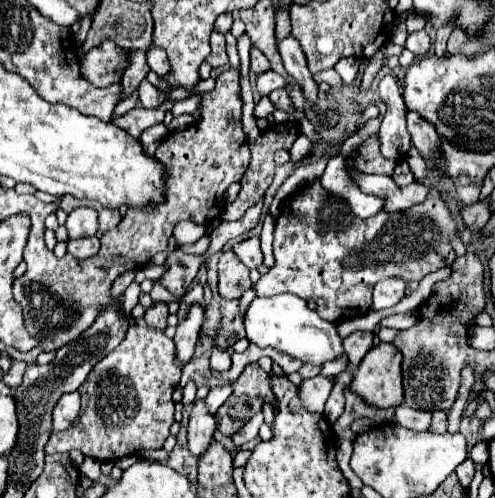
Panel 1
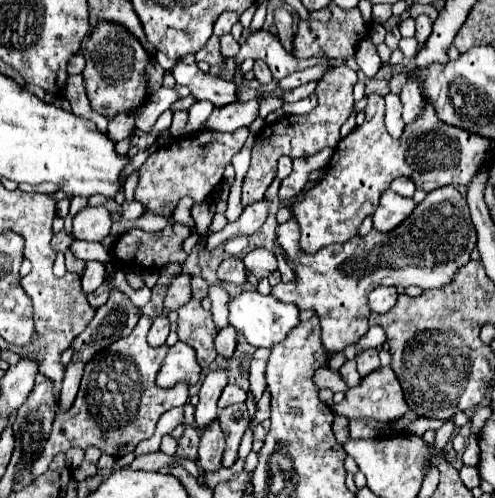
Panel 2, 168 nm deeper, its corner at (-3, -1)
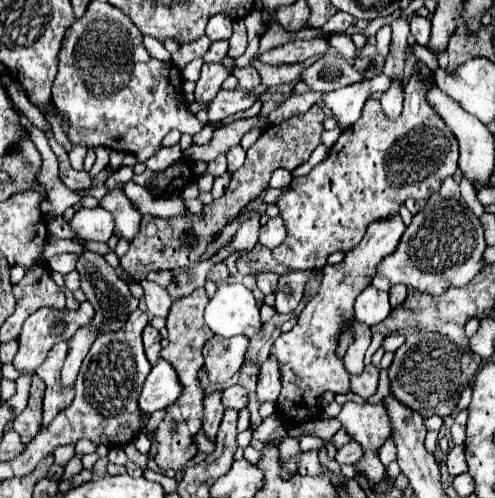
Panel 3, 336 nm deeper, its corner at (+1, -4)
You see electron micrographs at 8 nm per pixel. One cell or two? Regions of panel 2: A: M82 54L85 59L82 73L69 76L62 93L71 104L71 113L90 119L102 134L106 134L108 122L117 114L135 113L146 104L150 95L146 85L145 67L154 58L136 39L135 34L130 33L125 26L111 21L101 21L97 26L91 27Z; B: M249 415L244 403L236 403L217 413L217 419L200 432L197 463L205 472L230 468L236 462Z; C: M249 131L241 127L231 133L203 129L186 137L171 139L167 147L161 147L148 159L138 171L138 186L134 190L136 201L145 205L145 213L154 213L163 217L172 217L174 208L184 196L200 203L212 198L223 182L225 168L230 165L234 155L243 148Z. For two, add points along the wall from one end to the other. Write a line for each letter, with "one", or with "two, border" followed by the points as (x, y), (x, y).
A: two, border (81, 74), (88, 104), (97, 113), (109, 120)
B: two, border (217, 418), (224, 434), (224, 448), (220, 460), (223, 466)
C: one

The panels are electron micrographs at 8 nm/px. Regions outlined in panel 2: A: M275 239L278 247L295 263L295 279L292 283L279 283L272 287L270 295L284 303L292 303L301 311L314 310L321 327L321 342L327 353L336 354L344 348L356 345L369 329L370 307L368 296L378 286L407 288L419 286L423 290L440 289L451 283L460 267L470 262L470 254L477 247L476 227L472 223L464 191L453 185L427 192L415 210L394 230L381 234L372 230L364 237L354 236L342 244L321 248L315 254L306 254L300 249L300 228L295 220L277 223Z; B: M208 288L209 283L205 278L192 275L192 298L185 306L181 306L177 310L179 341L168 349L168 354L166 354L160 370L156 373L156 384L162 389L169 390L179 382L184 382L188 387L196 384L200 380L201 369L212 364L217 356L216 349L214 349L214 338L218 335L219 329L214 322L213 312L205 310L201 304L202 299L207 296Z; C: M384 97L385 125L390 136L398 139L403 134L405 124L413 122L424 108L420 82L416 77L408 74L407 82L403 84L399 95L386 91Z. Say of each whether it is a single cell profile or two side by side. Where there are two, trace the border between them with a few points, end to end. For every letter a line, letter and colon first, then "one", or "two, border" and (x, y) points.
A: one
B: two, border (179, 341), (183, 341), (191, 347), (196, 362), (201, 368)
C: two, border (399, 95), (401, 118), (405, 123)

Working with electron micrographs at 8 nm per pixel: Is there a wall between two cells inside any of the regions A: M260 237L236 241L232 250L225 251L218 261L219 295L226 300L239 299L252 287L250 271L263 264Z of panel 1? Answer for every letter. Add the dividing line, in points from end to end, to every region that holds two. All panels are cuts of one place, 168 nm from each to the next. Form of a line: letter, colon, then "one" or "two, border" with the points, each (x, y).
A: two, border (232, 249), (232, 252), (249, 269)

